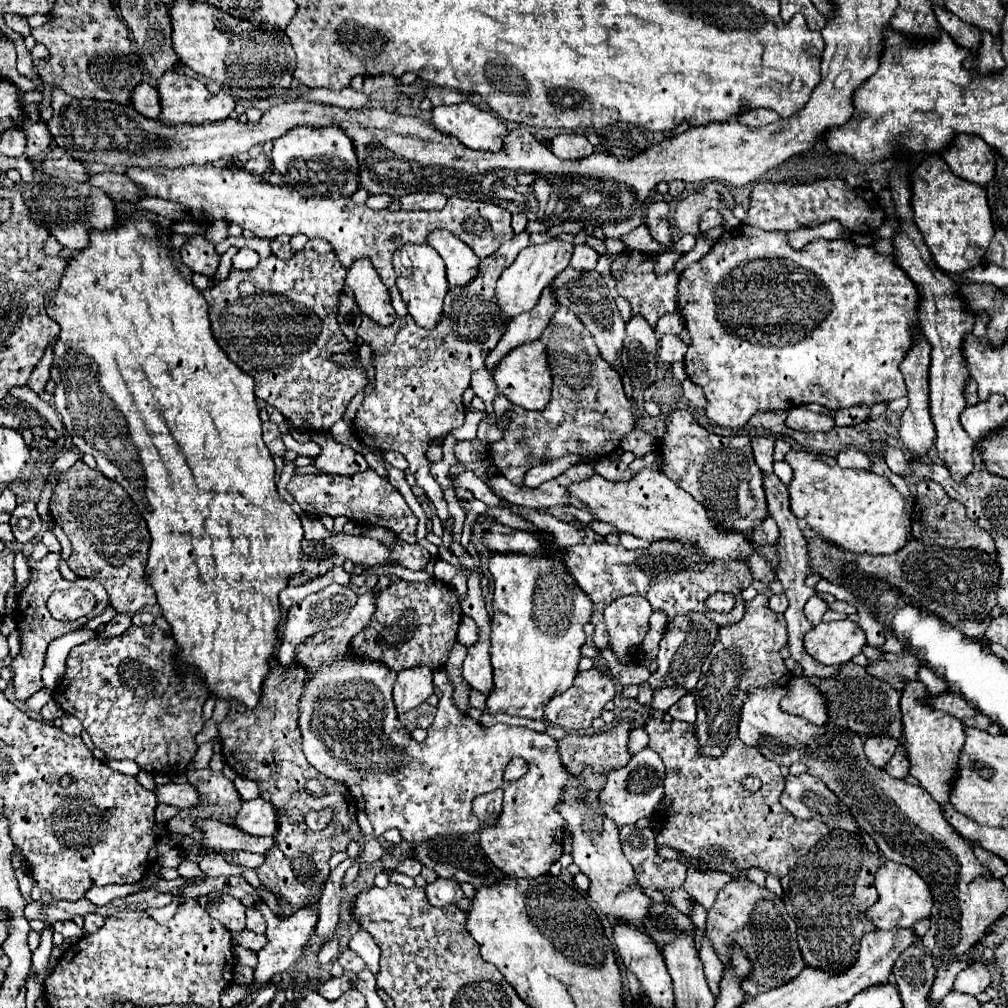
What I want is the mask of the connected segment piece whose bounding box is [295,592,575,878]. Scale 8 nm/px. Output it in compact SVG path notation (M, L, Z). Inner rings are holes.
M365 592L359 596L357 604L353 606L349 618L331 630L323 630L325 636L333 638L327 642L319 642L315 646L315 652L307 652L307 660L303 660L303 644L295 648L295 660L303 666L307 674L307 682L303 684L303 694L299 701L300 716L298 720L301 730L302 750L307 760L317 766L325 776L343 782L345 786L361 786L365 796L365 812L369 814L369 820L375 828L375 836L381 836L389 828L397 828L405 842L421 844L425 840L437 838L447 832L463 834L463 832L481 832L483 836L483 850L487 852L489 860L499 866L507 876L515 878L537 878L549 872L549 866L559 860L563 854L563 832L565 832L565 820L557 812L557 804L563 802L567 784L575 780L575 774L571 774L561 758L559 758L559 742L551 738L545 732L535 732L523 726L507 726L507 724L495 724L491 728L481 726L479 722L471 720L467 714L459 712L455 704L451 702L451 683L449 682L445 668L434 670L433 682L441 690L442 696L438 702L435 713L435 724L427 730L425 742L415 742L403 724L397 720L397 712L393 706L391 690L393 682L397 678L397 672L391 670L385 662L379 660L361 660L359 656L335 656L337 652L331 650L331 644L349 644L351 638L357 632L363 632L367 624L371 622L375 614L375 594ZM515 756L525 758L529 764L529 772L517 780L517 782L503 782L503 770L507 762ZM497 788L503 788L505 800L503 810L499 818L487 826L481 828L477 822L477 816L471 810L471 802L475 796L493 792Z

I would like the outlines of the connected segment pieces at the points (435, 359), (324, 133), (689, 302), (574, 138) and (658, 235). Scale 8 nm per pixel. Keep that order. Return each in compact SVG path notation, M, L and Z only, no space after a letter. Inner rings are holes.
M521 232L515 240L503 244L499 252L483 260L477 276L467 286L449 288L441 320L433 330L419 328L411 316L395 318L389 326L381 326L363 316L357 330L361 340L371 344L375 354L375 390L365 396L355 416L353 424L357 436L373 450L393 450L407 458L415 482L433 500L441 522L449 518L449 510L441 486L429 474L425 452L431 438L445 438L453 428L463 424L465 406L461 396L469 388L471 374L483 368L485 358L507 328L505 320L499 318L501 310L495 298L497 278L501 276L503 268L513 264L525 246L529 246L529 234Z
M335 126L327 128L297 128L273 142L271 162L287 186L301 196L331 196L343 198L357 190L357 160L351 138Z
M745 226L745 234L731 232L705 254L705 258L697 260L689 268L685 268L679 276L679 312L687 320L687 328L691 334L691 344L685 354L685 372L687 376L703 388L707 398L707 418L727 426L741 428L749 422L749 418L759 410L791 410L793 406L803 404L821 404L829 410L849 408L849 406L873 406L877 402L891 402L895 398L907 396L907 388L903 374L899 372L899 364L907 356L907 352L915 344L915 330L919 326L919 300L921 294L915 282L909 280L907 272L895 262L893 256L879 254L873 246L857 246L851 240L813 240L801 250L793 250L787 242L785 232L765 232L761 228Z
M557 134L551 140L551 150L555 152L555 156L565 160L575 160L593 154L593 146L583 134Z
M664 200L654 201L649 205L647 210L647 228L651 232L651 236L669 246L671 244L671 230L669 230L669 222L667 222L667 216L669 214L668 203Z

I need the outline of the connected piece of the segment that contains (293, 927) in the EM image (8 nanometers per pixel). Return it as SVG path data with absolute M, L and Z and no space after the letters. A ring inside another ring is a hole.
M259 902L259 904L255 906L255 910L259 910L259 912L265 916L265 922L267 922L267 932L265 932L265 934L267 934L267 940L269 940L269 942L267 942L265 948L261 948L261 950L257 952L259 964L257 964L255 972L253 972L255 982L253 982L253 986L251 986L247 992L251 992L253 988L257 988L257 986L261 986L261 984L267 984L273 974L281 974L281 972L287 972L289 968L293 968L293 964L297 964L297 962L301 960L303 950L305 950L305 946L309 944L309 938L311 938L311 934L315 932L315 924L317 924L317 920L319 920L319 918L317 918L317 910L311 908L311 906L301 908L299 912L295 912L295 914L289 916L287 920L275 918L273 912L271 912L271 908L269 908L265 902Z

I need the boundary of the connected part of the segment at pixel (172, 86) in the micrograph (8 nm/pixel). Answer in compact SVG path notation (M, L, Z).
M175 70L165 72L157 80L157 92L159 92L159 100L161 100L161 114L159 114L157 120L161 124L179 124L179 122L203 124L203 122L215 122L215 120L229 118L233 114L233 110L235 110L235 98L233 96L229 96L227 92L209 94L209 90L205 88L203 82L199 82L197 78L189 78L185 74L179 74Z

